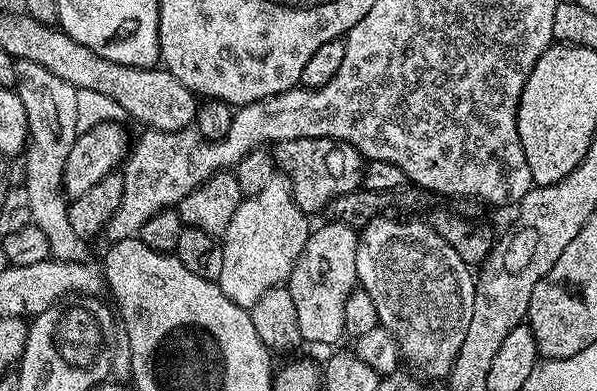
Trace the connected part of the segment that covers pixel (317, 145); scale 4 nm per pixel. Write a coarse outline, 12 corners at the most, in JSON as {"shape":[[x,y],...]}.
{"shape":[[331,138],[283,140],[273,163],[306,214],[361,188],[363,158]]}

